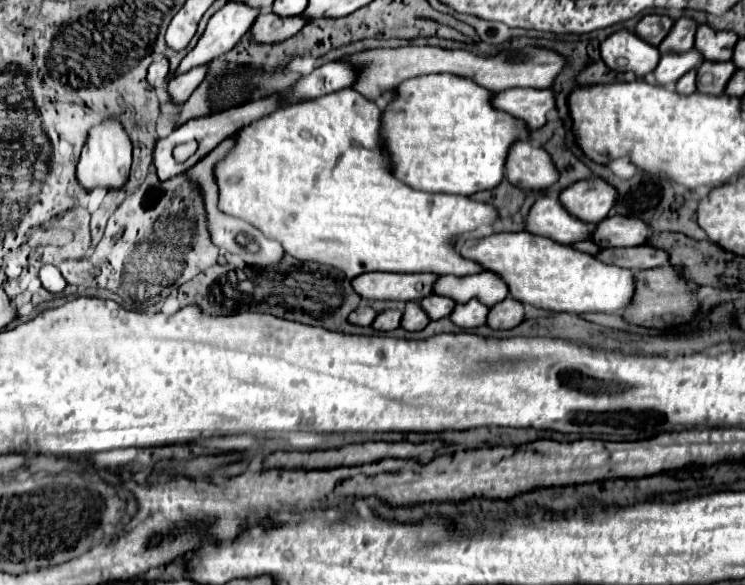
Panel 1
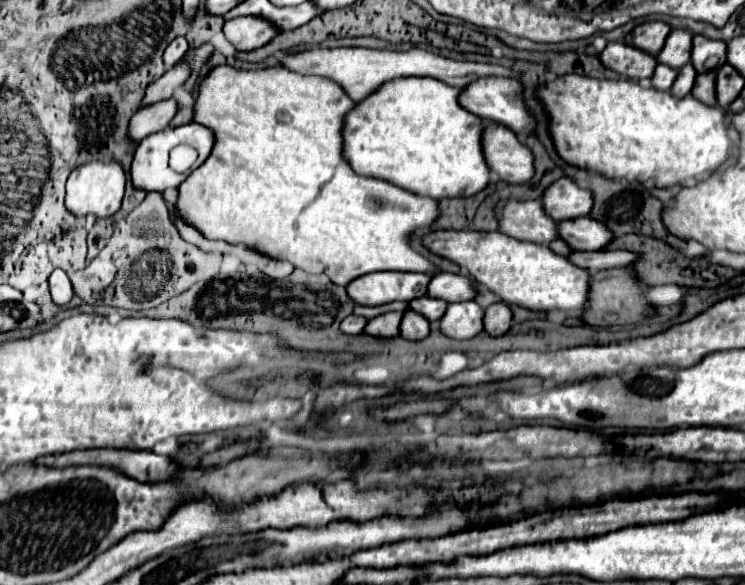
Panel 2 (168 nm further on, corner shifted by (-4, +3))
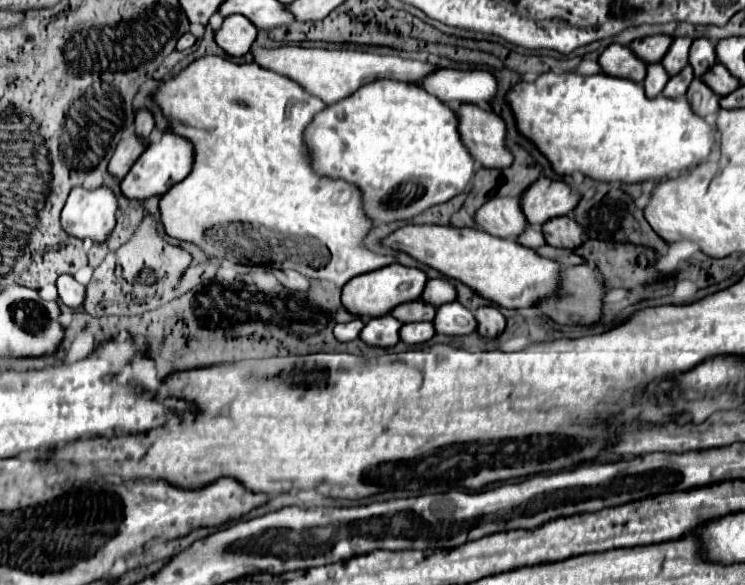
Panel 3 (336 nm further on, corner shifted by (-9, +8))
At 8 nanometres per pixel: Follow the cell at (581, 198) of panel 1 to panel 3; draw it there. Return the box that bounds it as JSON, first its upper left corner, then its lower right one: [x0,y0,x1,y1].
[520,179,578,225]

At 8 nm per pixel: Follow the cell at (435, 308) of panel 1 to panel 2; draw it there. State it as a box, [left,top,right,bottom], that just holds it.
[409,296,447,322]

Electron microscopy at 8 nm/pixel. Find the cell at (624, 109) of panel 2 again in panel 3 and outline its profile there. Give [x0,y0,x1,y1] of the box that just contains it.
[506,73,714,183]

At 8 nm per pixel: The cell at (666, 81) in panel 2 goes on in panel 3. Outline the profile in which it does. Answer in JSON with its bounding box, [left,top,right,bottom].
[644,63,668,99]

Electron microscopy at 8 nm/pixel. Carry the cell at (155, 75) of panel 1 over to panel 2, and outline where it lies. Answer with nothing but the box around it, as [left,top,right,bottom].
[163,38,189,70]

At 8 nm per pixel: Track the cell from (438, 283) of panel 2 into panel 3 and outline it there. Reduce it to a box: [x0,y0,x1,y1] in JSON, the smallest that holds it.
[422,279,456,307]

